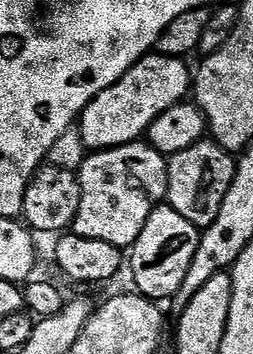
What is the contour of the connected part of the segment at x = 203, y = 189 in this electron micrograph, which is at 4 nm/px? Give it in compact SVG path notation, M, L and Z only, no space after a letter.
M205 140L186 148L186 152L178 152L168 158L168 196L167 205L173 206L190 224L197 228L205 228L213 224L218 216L219 208L222 207L222 200L230 189L231 181L234 180L237 159L229 151L224 150L211 140Z

